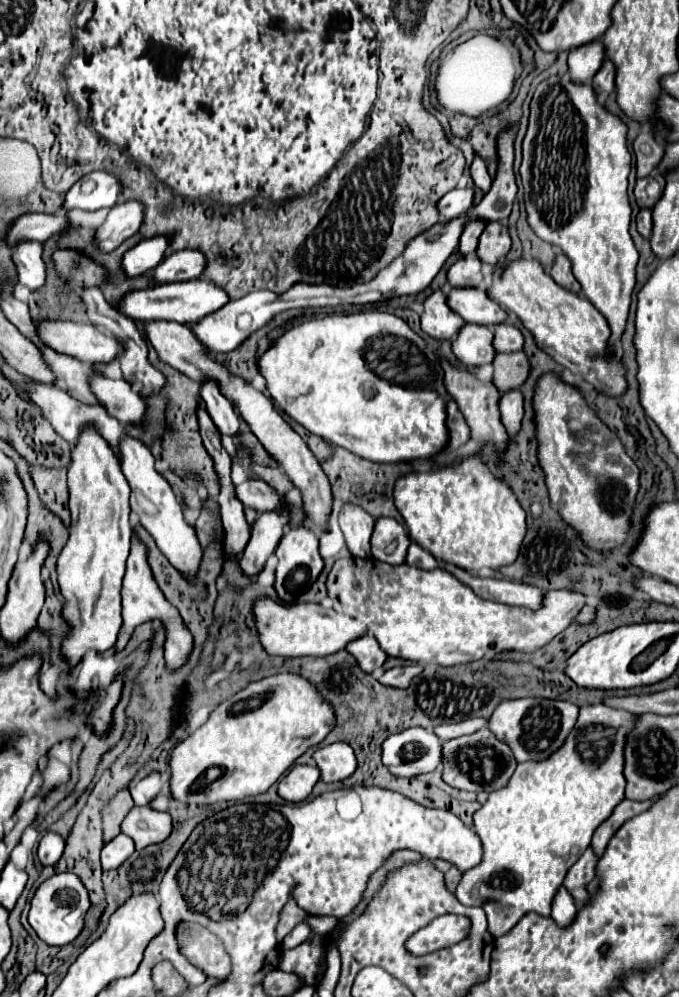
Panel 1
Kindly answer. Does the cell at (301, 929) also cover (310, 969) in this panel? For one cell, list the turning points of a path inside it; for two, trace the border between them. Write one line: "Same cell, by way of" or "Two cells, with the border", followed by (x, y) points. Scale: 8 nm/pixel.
Two cells, with the border (282, 950), (293, 950), (294, 948), (296, 948), (296, 946), (300, 946), (300, 944), (307, 942), (311, 937)

